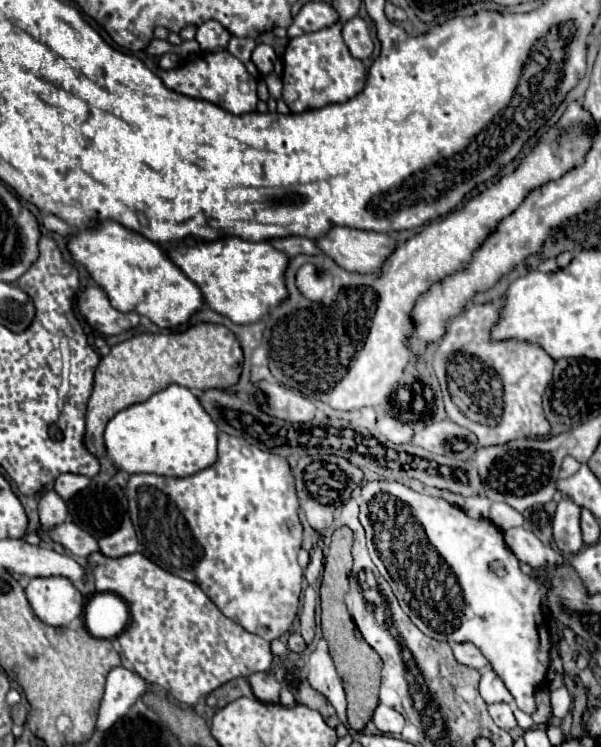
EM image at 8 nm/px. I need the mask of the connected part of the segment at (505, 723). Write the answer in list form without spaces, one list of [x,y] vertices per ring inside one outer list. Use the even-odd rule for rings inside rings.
[[[493,703],[489,705],[489,715],[495,719],[495,723],[501,727],[501,729],[513,729],[517,727],[517,721],[513,717],[513,711],[507,703]]]

